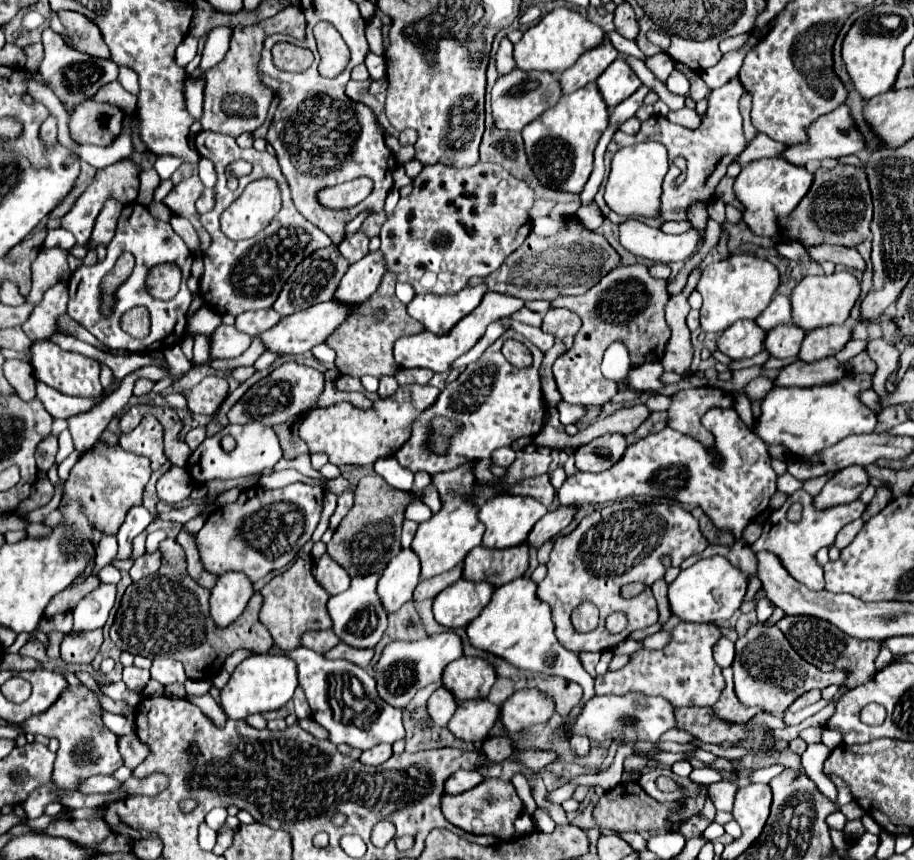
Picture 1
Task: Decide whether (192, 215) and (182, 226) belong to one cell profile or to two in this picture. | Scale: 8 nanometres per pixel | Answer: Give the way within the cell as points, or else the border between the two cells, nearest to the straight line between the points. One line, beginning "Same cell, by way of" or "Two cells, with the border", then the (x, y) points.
Two cells, with the border (173, 214), (176, 216), (187, 218), (194, 225), (194, 228), (196, 229), (198, 236), (200, 237), (200, 248), (202, 254)

